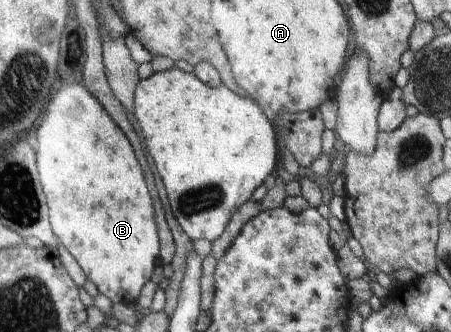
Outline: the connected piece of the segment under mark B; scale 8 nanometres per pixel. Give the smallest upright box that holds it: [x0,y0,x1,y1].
[36,83,160,305]

